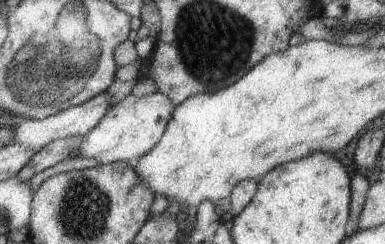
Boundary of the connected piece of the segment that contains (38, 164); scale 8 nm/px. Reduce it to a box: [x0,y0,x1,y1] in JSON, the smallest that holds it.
[16,136,82,182]

